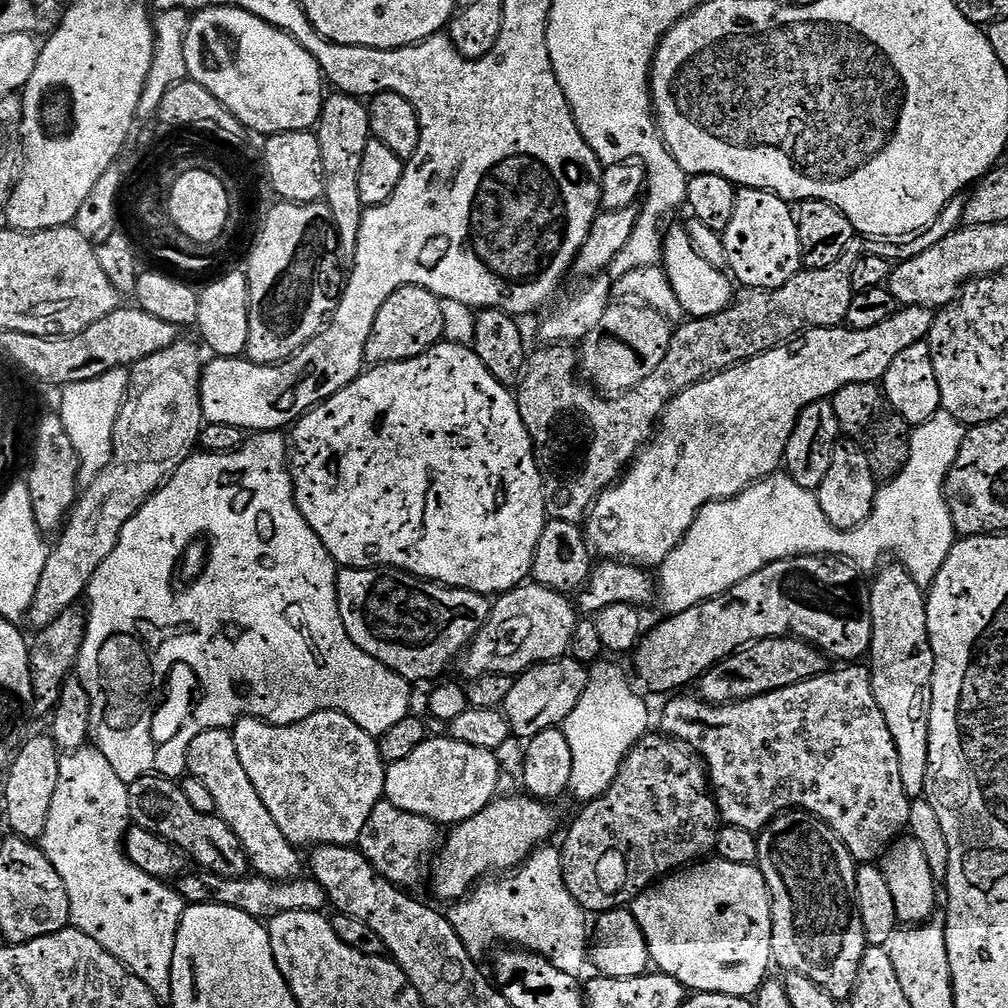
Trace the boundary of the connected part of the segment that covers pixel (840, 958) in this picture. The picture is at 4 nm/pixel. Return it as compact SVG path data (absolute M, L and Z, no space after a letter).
M793 810L791 812L781 812L774 817L769 824L764 827L764 831L758 836L758 867L761 874L766 878L768 892L772 896L772 959L775 967L784 968L785 973L797 972L810 982L818 982L826 994L830 994L838 1002L851 1001L852 995L856 990L858 982L858 970L862 966L864 949L869 947L867 938L862 930L862 918L856 909L856 870L857 861L853 860L852 855L846 850L844 843L834 834L834 830L826 822L822 822L816 816L811 816L809 812Z

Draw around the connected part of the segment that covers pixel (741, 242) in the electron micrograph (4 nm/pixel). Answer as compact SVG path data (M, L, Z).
M740 188L734 202L734 218L730 218L730 226L726 226L722 235L728 259L727 271L734 277L737 285L765 290L781 288L786 286L786 282L790 282L790 278L794 278L802 271L800 239L794 208L781 196L775 196L772 192L763 192L760 188Z

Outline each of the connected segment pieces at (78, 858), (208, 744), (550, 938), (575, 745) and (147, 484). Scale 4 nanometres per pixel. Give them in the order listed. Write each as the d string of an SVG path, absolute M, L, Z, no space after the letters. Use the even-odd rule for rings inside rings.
M85 746L71 754L61 755L54 802L50 802L46 828L38 843L44 849L46 858L50 858L50 866L54 866L62 882L66 882L66 894L70 894L71 927L82 930L82 934L90 934L90 938L94 938L102 950L114 954L122 966L142 978L142 982L150 986L161 1002L168 1002L172 999L176 935L186 905L175 887L138 870L138 866L130 862L124 852L124 835L128 833L129 827L128 784L118 778L118 774L114 774L114 766L106 762L106 754L102 754L95 746Z
M227 728L205 730L190 742L186 750L187 775L198 778L204 783L214 798L216 815L220 816L238 834L238 842L250 861L250 868L255 875L265 876L271 880L294 880L301 875L302 852L295 844L291 844L282 834L278 822L266 810L266 802L258 798L258 790L254 790L254 782L250 782L242 762L238 759L238 749L234 746L234 738Z
M555 847L537 848L511 874L493 879L491 882L481 883L463 900L453 903L449 908L452 909L447 909L448 921L454 926L458 938L462 938L462 946L466 946L466 950L472 955L473 960L483 961L482 958L488 951L491 953L493 949L503 944L519 946L529 952L537 952L566 974L577 978L583 977L584 964L586 968L590 960L590 916L570 894L570 890L566 890L566 882L562 878L560 854Z
M601 658L591 665L586 694L578 698L578 706L562 725L572 755L568 786L580 802L596 800L608 792L628 751L649 731L647 702L632 689L627 674L608 660Z
M180 338L176 343L166 346L166 350L158 350L158 354L150 354L150 358L142 358L142 362L132 365L128 373L128 391L124 394L124 403L120 405L120 413L112 431L112 457L81 491L72 507L72 515L59 533L60 541L51 545L46 566L36 579L36 593L26 608L26 620L28 616L33 629L50 626L50 622L54 622L62 610L73 607L79 601L76 599L79 596L81 599L87 593L98 566L102 566L102 562L110 558L114 546L118 546L118 538L126 522L130 522L130 518L138 514L138 510L159 490L161 484L197 451L200 431L206 421L200 401L200 376L204 372L205 361L200 360L201 345L196 344Z

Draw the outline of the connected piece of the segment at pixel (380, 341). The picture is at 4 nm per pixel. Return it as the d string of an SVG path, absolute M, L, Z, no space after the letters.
M406 284L394 290L386 302L378 310L378 318L374 318L374 330L370 330L370 338L364 347L364 359L369 365L393 364L410 358L418 358L423 352L428 352L434 345L441 343L443 332L441 299L430 290L420 288L416 284Z

